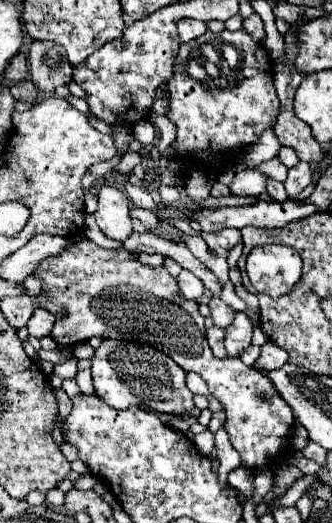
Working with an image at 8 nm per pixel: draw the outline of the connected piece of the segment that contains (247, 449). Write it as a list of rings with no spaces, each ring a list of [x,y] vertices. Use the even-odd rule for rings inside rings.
[[[83,239],[79,243],[71,243],[63,255],[43,259],[35,273],[41,279],[41,293],[51,295],[47,303],[43,303],[43,309],[49,313],[57,315],[57,321],[51,331],[51,339],[59,345],[71,347],[75,343],[87,341],[89,337],[111,337],[111,339],[129,339],[129,341],[139,341],[147,343],[159,351],[165,351],[183,371],[195,371],[203,377],[207,383],[209,391],[213,397],[217,397],[223,403],[227,421],[225,429],[229,433],[229,441],[233,449],[241,455],[243,467],[263,467],[267,465],[269,458],[280,456],[281,452],[290,449],[289,429],[295,423],[295,417],[291,415],[291,407],[275,395],[275,387],[271,387],[271,381],[261,375],[259,371],[245,367],[241,359],[227,357],[227,359],[217,359],[211,353],[211,347],[205,337],[205,319],[199,313],[199,305],[195,301],[183,299],[183,293],[179,291],[177,279],[167,273],[165,267],[149,267],[141,265],[137,257],[133,257],[125,249],[103,249],[95,245],[89,239]],[[61,309],[67,309],[69,313],[61,317]]]

